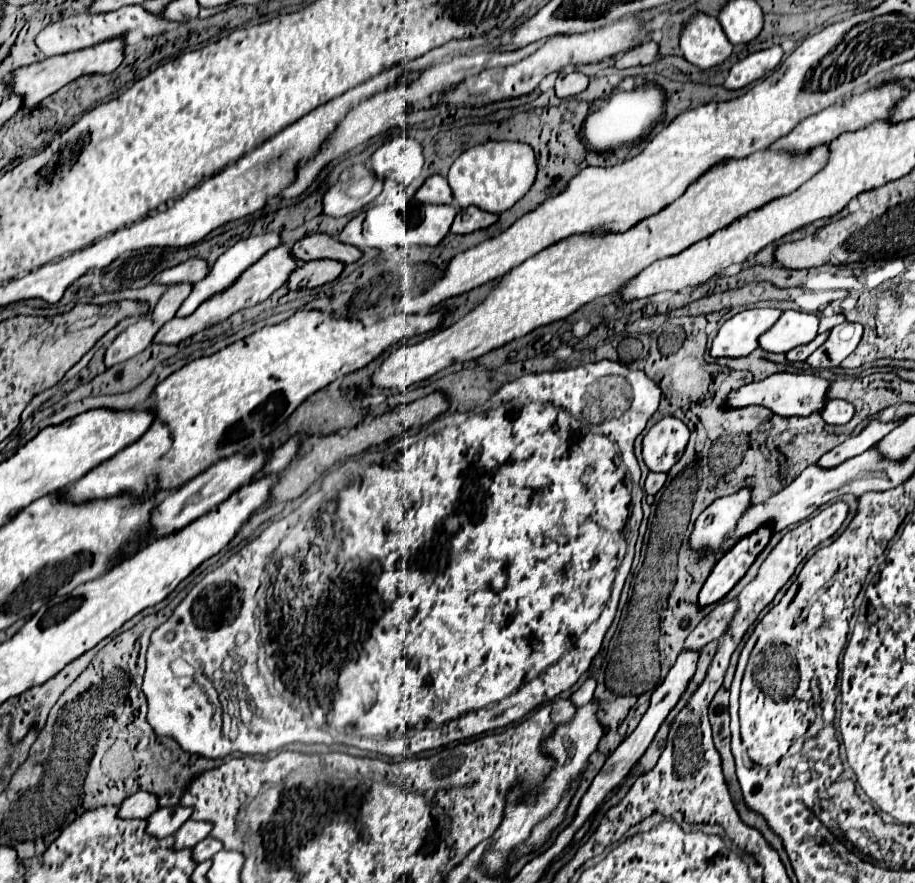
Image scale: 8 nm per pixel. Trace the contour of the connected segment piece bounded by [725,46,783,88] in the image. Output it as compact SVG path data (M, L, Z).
M773 46L767 50L759 50L743 58L731 68L729 78L725 80L725 88L743 88L759 78L763 78L769 70L773 70L783 58L783 48Z

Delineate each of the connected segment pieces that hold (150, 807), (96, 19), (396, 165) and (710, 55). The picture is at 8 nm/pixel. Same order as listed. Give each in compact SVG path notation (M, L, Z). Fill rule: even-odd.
M137 792L119 806L119 818L147 818L157 810L157 800L149 792Z
M123 6L115 12L105 12L105 14L77 14L71 18L63 18L55 24L49 24L41 32L41 58L67 54L71 50L83 50L83 48L101 44L105 40L129 36L135 30L139 30L145 38L151 38L151 36L167 32L169 24L171 22L167 22L163 16L155 16L155 14L147 12L143 6Z
M401 134L379 148L373 154L373 172L377 178L409 184L419 176L423 168L423 146L417 140ZM379 148L395 148L395 150L379 150Z
M695 12L685 22L679 46L683 56L701 70L721 64L733 50L733 44L727 40L719 20L705 12Z

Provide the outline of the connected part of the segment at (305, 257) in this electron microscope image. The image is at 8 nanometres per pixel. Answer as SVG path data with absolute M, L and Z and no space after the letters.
M311 234L293 244L291 254L299 264L321 260L321 258L333 258L337 262L349 264L361 258L361 252L355 246L347 246L327 234Z

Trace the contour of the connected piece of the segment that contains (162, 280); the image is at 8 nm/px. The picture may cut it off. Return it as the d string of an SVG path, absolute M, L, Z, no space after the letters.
M189 258L183 264L177 264L173 268L167 268L155 276L153 282L157 284L179 284L179 282L189 282L195 284L203 280L207 274L207 262L199 258Z

